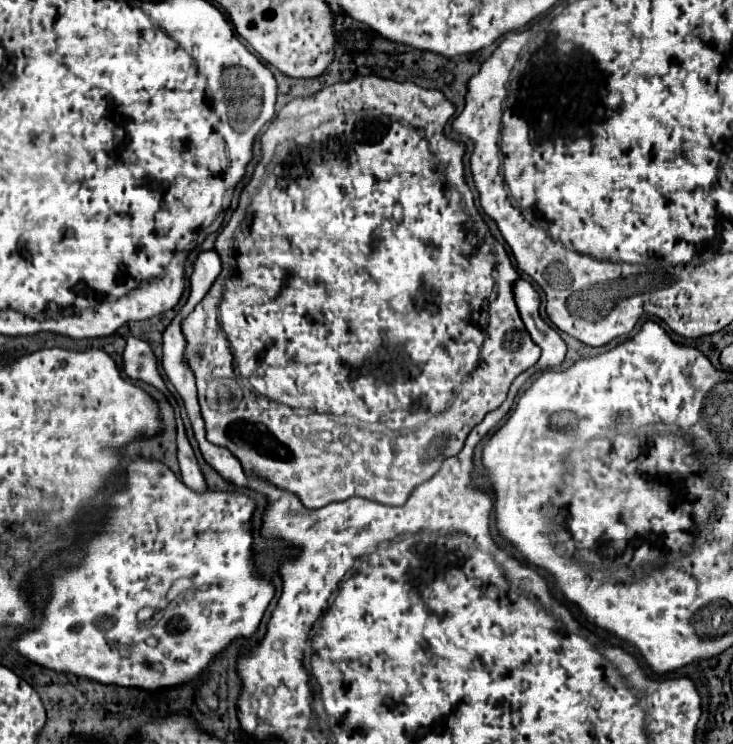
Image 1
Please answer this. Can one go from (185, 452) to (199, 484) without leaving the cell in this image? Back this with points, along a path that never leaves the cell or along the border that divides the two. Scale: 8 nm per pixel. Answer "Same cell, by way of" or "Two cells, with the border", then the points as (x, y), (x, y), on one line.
Same cell, by way of (182, 459), (195, 473)

